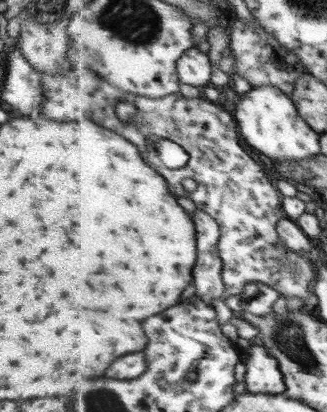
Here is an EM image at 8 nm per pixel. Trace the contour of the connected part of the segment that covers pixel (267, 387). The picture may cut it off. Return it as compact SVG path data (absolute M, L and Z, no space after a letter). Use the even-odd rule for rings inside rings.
M253 345L248 352L245 374L246 390L252 394L282 394L287 392L280 362L267 346Z

